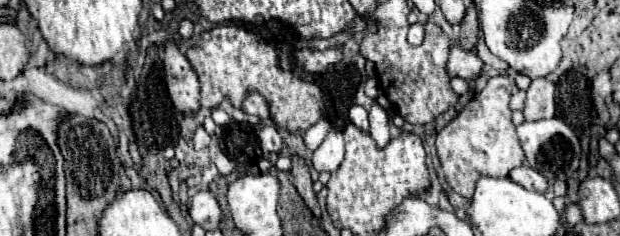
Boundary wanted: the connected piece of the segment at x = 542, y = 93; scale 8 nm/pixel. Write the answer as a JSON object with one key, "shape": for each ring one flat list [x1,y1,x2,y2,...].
{"shape":[[533,79,527,89,527,99,523,107,525,121,551,119,555,115,555,85,547,79]]}

